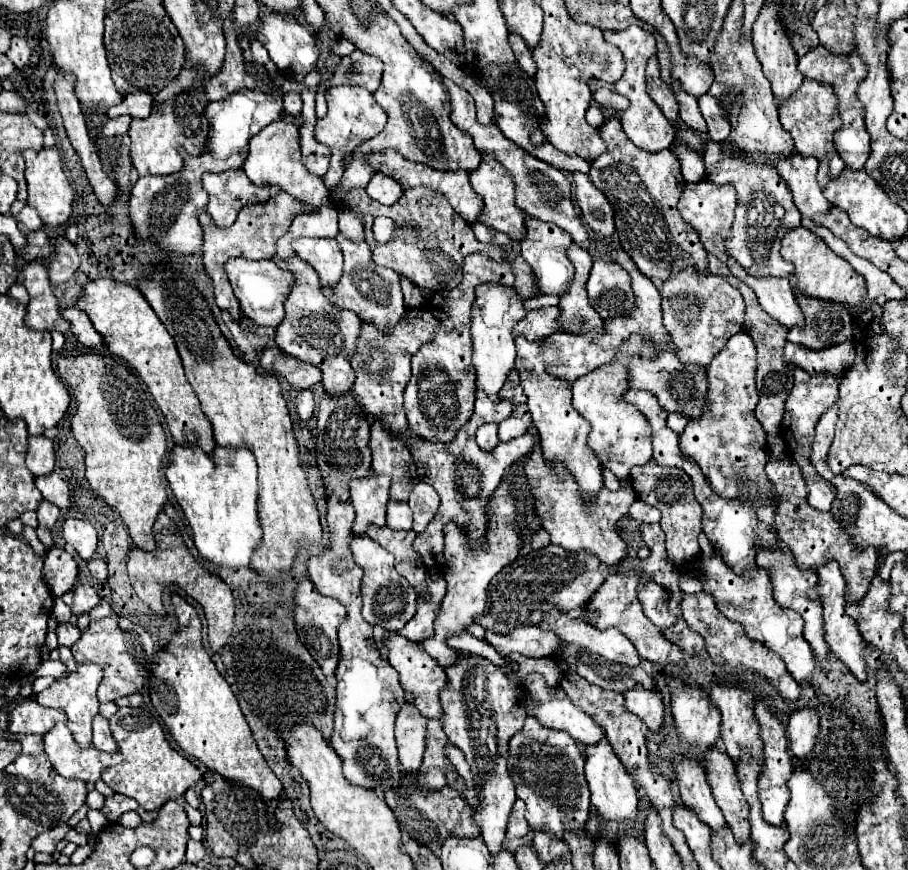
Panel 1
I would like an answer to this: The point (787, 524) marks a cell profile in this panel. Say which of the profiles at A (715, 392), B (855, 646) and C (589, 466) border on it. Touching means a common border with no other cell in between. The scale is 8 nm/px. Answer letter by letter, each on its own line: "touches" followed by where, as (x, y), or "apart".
A: touches (774, 490)
B: touches (839, 570)
C: apart

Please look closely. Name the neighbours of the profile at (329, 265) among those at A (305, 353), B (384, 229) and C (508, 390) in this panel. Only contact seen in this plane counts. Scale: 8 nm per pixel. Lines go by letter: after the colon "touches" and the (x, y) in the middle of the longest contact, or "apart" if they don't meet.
A: touches (310, 265)
B: apart
C: apart

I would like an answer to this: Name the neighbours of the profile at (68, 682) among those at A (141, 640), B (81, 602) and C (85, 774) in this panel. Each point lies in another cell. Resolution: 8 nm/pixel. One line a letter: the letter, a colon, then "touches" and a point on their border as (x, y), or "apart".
A: touches (101, 679)
B: apart
C: touches (74, 738)

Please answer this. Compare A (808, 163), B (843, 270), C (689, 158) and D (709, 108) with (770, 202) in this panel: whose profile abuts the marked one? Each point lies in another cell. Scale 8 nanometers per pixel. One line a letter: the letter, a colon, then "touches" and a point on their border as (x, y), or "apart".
A: touches (789, 190)
B: touches (781, 253)
C: touches (704, 163)
D: touches (715, 140)

